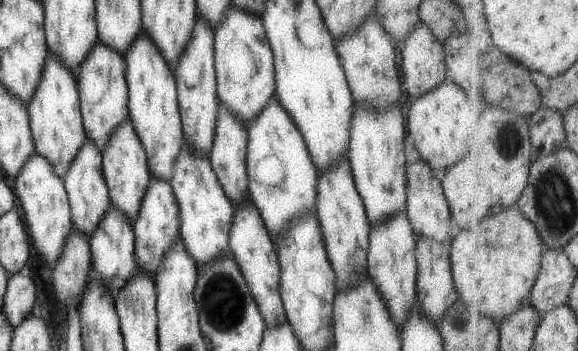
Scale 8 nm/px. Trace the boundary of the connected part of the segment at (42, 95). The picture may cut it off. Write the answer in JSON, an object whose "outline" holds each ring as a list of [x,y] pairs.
{"outline":[[[49,49],[41,67],[41,77],[26,107],[34,149],[41,153],[41,157],[47,157],[51,169],[62,179],[71,157],[75,157],[77,147],[83,143],[84,132],[74,73],[63,65],[59,57],[49,53]]]}

